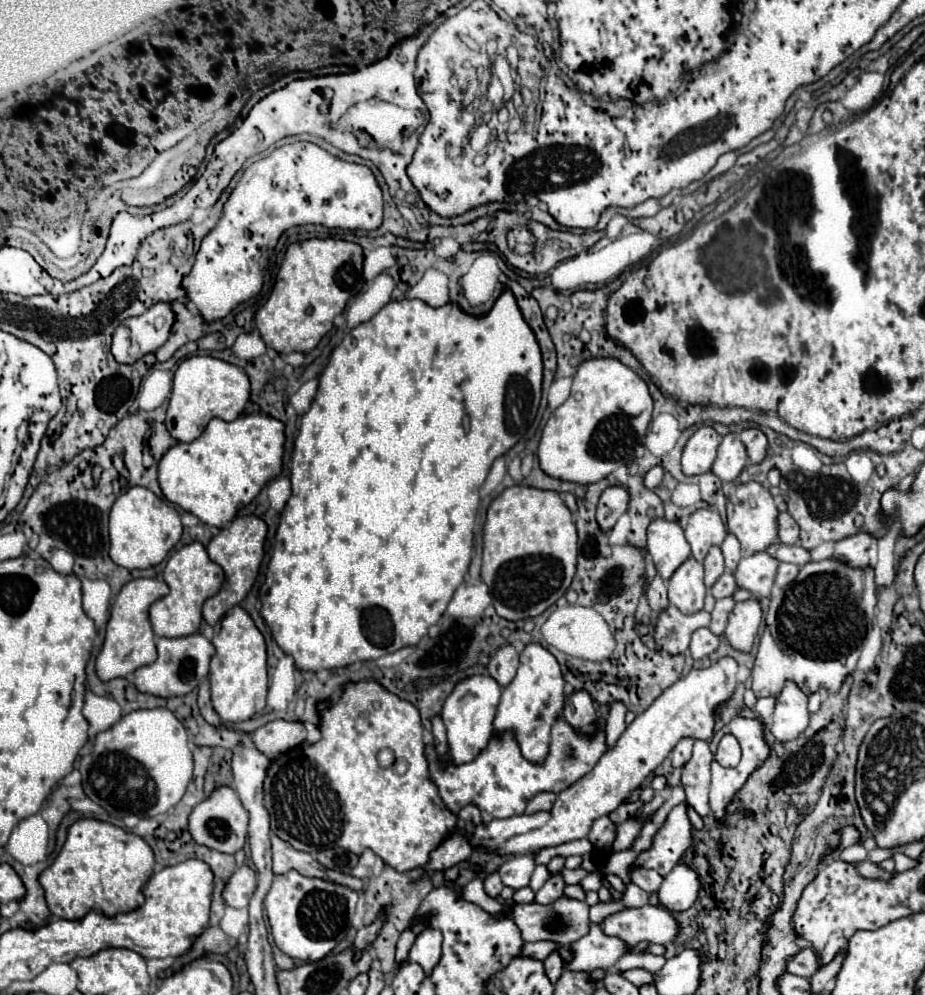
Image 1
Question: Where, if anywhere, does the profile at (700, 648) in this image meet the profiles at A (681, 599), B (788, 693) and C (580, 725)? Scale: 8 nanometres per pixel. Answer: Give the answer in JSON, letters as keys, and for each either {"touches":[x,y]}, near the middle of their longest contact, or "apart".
{"A":"apart","B":"apart","C":"apart"}

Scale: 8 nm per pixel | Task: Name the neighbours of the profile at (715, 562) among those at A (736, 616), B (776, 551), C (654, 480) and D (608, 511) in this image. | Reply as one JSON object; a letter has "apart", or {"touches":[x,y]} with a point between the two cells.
{"A":"apart","B":"apart","C":"apart","D":"apart"}

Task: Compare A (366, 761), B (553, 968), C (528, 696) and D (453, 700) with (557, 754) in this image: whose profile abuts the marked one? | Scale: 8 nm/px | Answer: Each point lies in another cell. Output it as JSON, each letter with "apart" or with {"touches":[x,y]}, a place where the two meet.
{"A":{"touches":[435,783]},"B":"apart","C":{"touches":[519,745]},"D":{"touches":[475,757]}}

